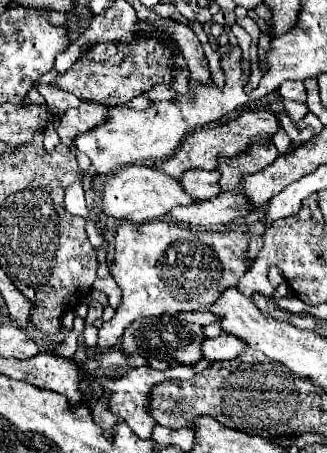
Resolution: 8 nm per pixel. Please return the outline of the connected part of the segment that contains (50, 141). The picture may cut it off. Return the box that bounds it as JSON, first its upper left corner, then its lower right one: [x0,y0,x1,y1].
[43,123,59,151]

